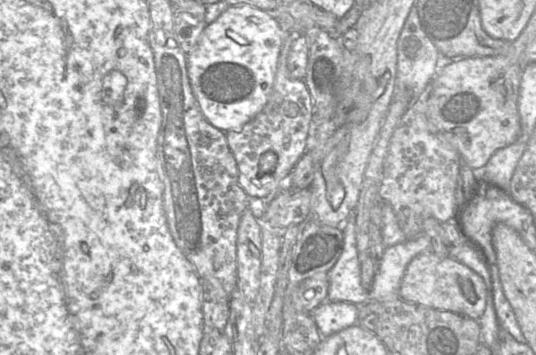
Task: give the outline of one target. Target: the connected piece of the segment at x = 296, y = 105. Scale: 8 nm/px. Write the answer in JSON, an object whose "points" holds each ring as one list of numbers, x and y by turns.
{"points":[[289,32,285,38,276,69,271,94,263,109,239,128,226,132,230,150,237,162,239,184,248,197,265,198,282,189,282,181,290,176,295,165,306,152,306,142,313,116,313,99,304,79,292,79,287,58,292,43,302,32]]}

